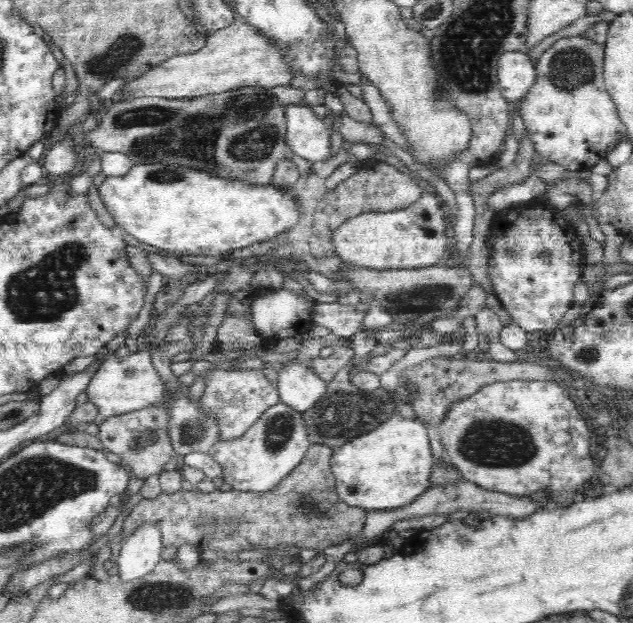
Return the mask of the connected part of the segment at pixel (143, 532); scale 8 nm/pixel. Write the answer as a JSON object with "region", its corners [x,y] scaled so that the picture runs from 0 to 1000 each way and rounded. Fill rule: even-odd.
{"region":[[[223,841],[193,870],[183,899],[191,931],[226,928],[242,918],[254,899],[258,878],[253,851],[242,841]]]}

